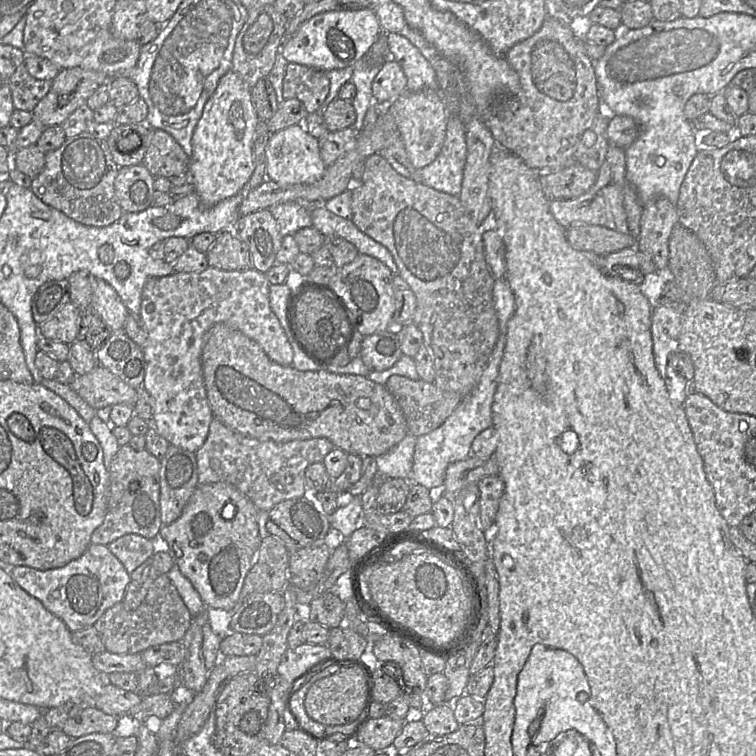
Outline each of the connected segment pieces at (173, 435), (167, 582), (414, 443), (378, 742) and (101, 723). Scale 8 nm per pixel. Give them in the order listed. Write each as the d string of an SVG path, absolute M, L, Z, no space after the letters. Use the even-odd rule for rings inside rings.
M208 266L208 268L206 268L202 272L189 272L189 273L174 272L167 276L152 277L145 283L142 291L142 301L141 301L141 308L139 313L140 319L142 320L147 332L147 340L145 344L141 347L146 362L146 371L145 371L145 376L144 376L144 381L142 386L152 396L155 403L154 415L152 417L151 425L170 444L179 446L187 451L195 453L204 444L209 432L210 423L214 419L214 414L212 412L212 409L207 399L206 389L204 385L203 371L202 371L203 338L205 333L214 324L223 322L241 331L247 337L257 342L260 345L260 347L263 349L263 351L266 353L266 355L274 362L282 366L289 366L292 364L293 357L294 357L293 348L278 318L271 310L269 304L269 286L270 283L268 282L265 273L257 271L254 268L250 268L243 271L225 271L210 266Z
M159 574L137 608L128 610L121 601L107 609L93 626L106 651L134 654L156 645L181 641L190 627L192 617L176 586L166 574Z
M506 278L495 279L493 297L499 323L499 337L477 384L469 394L463 396L454 412L437 429L418 437L408 433L387 452L376 456L380 477L408 478L411 482L421 484L435 492L444 484L447 467L470 456L473 440L483 430L493 425L492 405L498 386L499 367L507 342L507 323L516 309L515 295Z
M388 716L370 718L360 730L357 743L367 745L376 752L391 751L393 741L403 728L405 720Z
M87 706L69 718L62 731L72 739L94 733L111 733L116 726L116 717L108 715L93 706Z

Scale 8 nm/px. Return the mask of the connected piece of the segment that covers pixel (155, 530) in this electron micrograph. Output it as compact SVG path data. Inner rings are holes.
M129 444L121 445L108 468L110 485L108 509L103 523L92 533L91 542L108 545L126 534L138 534L148 539L160 535L163 526L160 513L160 459L146 449L135 450Z

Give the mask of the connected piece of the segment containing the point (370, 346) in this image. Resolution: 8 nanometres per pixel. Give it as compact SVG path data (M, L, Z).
M389 330L366 335L360 350L360 356L369 372L391 368L402 355L397 334Z

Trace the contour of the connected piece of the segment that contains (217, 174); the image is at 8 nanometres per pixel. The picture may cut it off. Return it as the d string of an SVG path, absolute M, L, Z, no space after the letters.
M229 70L206 102L195 127L188 174L205 206L214 206L236 195L254 172L253 137L259 117L250 90L240 75Z

